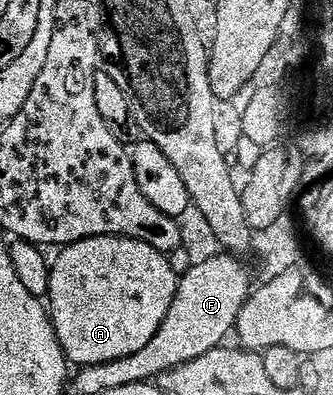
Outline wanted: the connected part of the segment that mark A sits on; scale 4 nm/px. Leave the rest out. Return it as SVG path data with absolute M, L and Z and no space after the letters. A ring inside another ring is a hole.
M100 235L60 248L61 255L51 263L47 310L65 357L78 368L119 361L139 353L153 337L171 309L179 280L170 260L161 252L138 239L123 239L120 235Z

